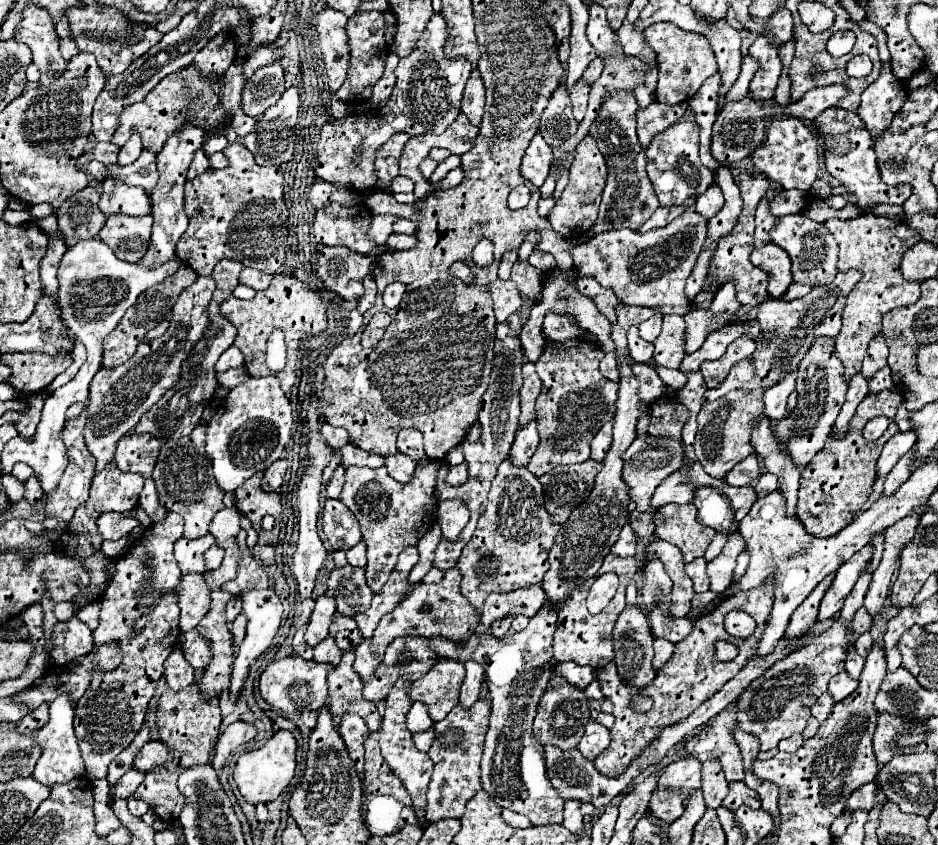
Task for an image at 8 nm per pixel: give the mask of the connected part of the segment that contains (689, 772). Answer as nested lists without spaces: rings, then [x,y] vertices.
[[[682,757],[666,767],[652,793],[648,811],[662,823],[672,823],[684,813],[684,801],[702,787],[702,765],[694,757]]]

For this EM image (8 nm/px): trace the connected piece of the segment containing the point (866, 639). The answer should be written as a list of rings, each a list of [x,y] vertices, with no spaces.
[[[866,631],[866,633],[858,635],[858,639],[856,639],[856,651],[862,657],[866,657],[870,653],[870,649],[872,649],[872,635],[870,635],[870,631]]]

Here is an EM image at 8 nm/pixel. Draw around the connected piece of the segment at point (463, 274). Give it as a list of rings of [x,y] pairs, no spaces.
[[[456,261],[456,263],[450,267],[450,273],[452,273],[454,277],[458,277],[460,281],[464,281],[464,283],[472,283],[472,281],[474,281],[474,275],[472,275],[470,267],[468,267],[464,261]]]

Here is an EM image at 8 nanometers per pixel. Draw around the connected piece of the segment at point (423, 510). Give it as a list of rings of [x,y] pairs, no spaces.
[[[428,463],[426,467],[416,467],[412,481],[398,483],[386,471],[386,467],[346,467],[346,483],[342,489],[340,501],[356,515],[364,541],[368,545],[368,565],[366,581],[368,587],[376,593],[388,581],[390,571],[394,569],[398,555],[404,547],[418,545],[422,535],[436,523],[438,499],[434,495],[438,463]]]

